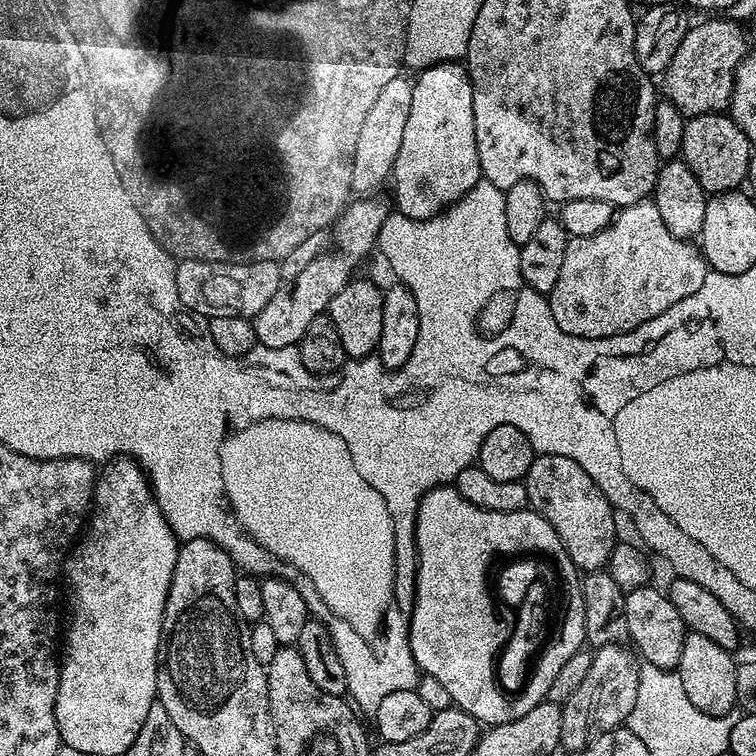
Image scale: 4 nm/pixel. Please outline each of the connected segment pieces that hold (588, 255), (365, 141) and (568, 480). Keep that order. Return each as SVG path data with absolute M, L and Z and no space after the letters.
M651 199L639 200L637 204L628 204L625 208L619 209L613 215L610 226L598 234L590 234L590 238L571 237L566 246L566 258L562 258L562 270L558 270L558 280L554 282L554 288L546 294L546 303L554 322L566 334L574 334L578 338L606 338L619 332L629 332L642 322L650 322L650 318L658 318L662 310L670 310L674 302L682 302L682 298L690 298L690 294L695 294L702 287L702 282L706 282L706 274L709 271L708 263L704 261L704 253L692 240L679 240L666 230L666 222L662 222L662 214L658 214L658 206Z
M401 74L390 78L382 86L374 106L366 113L366 122L362 122L362 131L358 133L358 143L354 145L354 158L350 166L349 189L356 194L372 194L389 183L392 167L398 158L398 149L402 147L402 134L406 130L406 118L410 115L412 97L411 79Z
M537 454L534 462L530 462L530 470L524 475L523 482L528 508L554 526L554 534L558 534L570 562L584 574L601 571L618 543L618 516L606 494L598 490L598 482L594 482L574 458L562 458L562 454Z

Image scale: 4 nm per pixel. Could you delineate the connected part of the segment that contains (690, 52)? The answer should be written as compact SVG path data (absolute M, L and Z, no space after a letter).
M704 18L701 24L693 23L686 38L682 38L682 46L678 46L678 51L670 60L670 66L662 74L663 95L678 106L685 117L724 112L732 103L736 71L749 50L750 41L744 37L742 25L720 19L724 18Z

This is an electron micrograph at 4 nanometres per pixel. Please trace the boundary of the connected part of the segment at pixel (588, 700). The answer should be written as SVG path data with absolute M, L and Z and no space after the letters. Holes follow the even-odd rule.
M607 644L601 648L596 648L592 652L590 670L586 673L586 679L570 694L570 698L562 706L562 744L566 749L577 747L576 732L581 728L588 732L592 728L592 723L596 720L596 715L600 712L600 728L607 730L619 728L622 724L622 708L625 713L634 710L634 698L638 694L638 678L642 671L641 661L637 653L631 647L624 644ZM620 676L624 676L624 705L620 712Z

